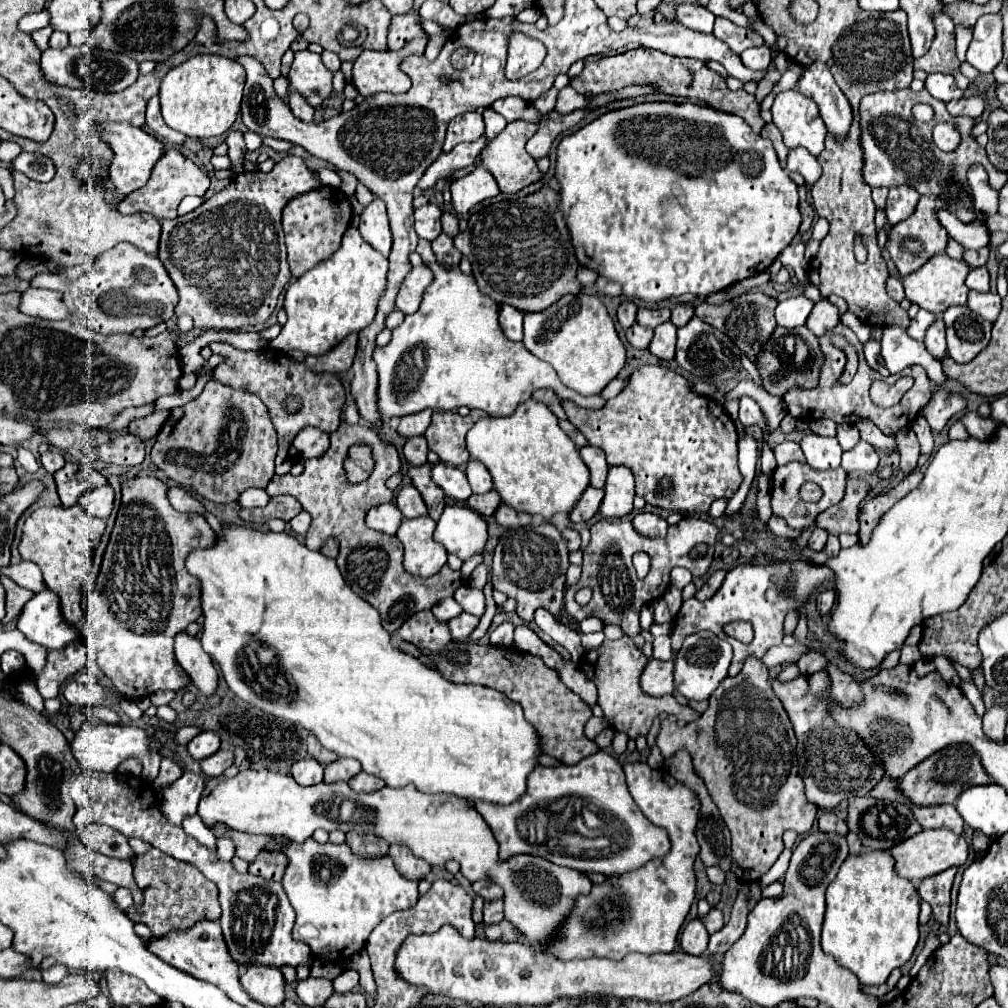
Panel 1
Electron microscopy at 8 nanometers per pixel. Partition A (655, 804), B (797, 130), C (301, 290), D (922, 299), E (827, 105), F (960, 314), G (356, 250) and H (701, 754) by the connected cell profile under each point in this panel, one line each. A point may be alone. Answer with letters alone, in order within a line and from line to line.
A
B
C G
D
E
F
H

